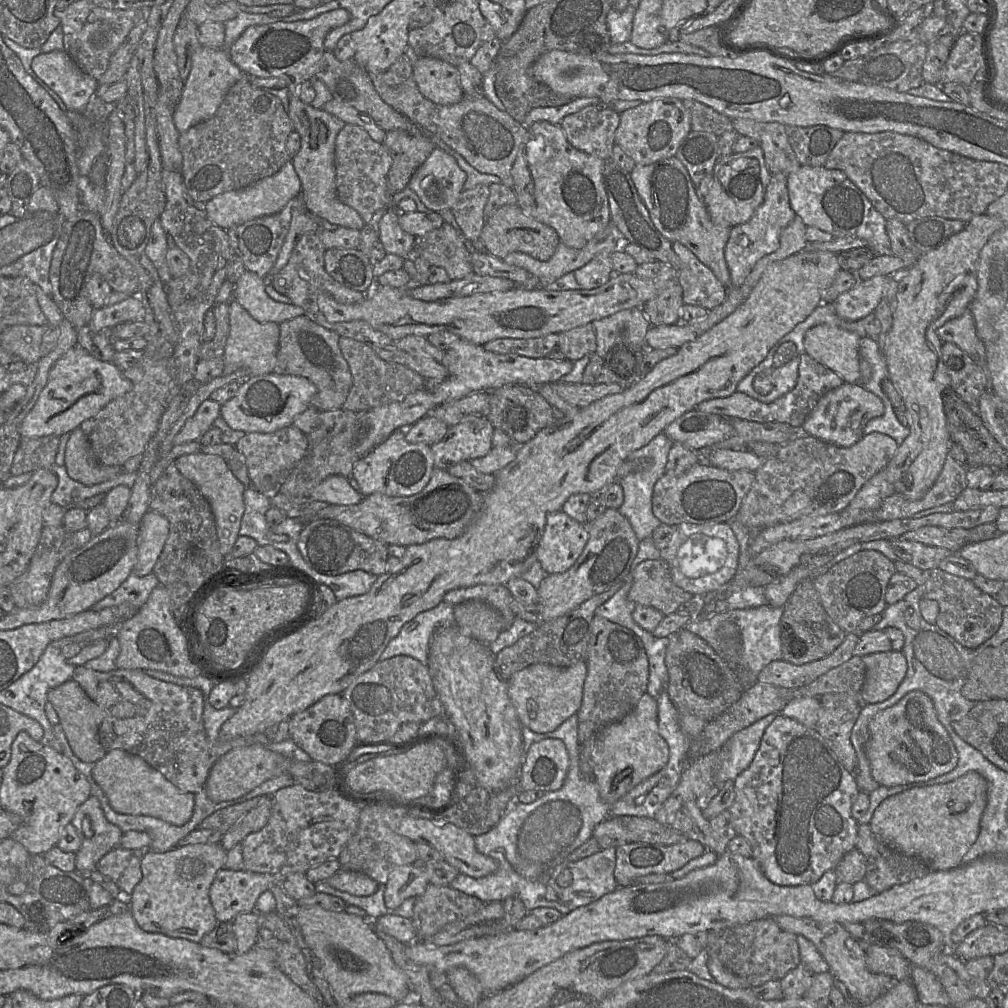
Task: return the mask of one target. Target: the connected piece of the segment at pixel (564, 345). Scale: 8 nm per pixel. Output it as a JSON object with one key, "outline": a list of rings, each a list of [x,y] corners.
{"outline":[[[592,323],[556,334],[559,335],[558,349],[572,362],[596,351],[596,334]]]}

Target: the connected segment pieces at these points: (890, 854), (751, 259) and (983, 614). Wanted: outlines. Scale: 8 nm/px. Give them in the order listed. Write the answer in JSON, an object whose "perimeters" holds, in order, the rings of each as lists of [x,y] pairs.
{"perimeters":[[[[859,824],[856,847],[866,860],[864,880],[877,894],[922,878],[930,872],[918,858],[907,856],[878,839],[869,824]]],[[[783,173],[771,174],[763,202],[755,210],[752,217],[747,222],[731,228],[730,236],[724,249],[731,287],[741,286],[757,261],[779,248],[780,234],[795,218],[795,215],[796,213],[790,206],[787,176]]],[[[901,560],[894,563],[897,572],[912,578],[922,587],[922,598],[938,602],[939,614],[935,625],[964,647],[979,647],[999,629],[1003,607],[977,588],[972,580],[946,573],[939,568],[924,570]]]]}

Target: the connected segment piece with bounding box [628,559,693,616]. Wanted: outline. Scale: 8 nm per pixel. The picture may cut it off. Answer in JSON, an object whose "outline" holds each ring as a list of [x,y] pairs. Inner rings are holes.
{"outline":[[[662,559],[641,562],[632,572],[633,583],[628,599],[637,605],[653,607],[664,616],[677,611],[678,607],[690,600],[693,594],[677,586],[670,574],[668,565]]]}

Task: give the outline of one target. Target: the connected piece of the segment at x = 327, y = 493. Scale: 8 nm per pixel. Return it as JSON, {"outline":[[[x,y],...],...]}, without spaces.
{"outline":[[[333,475],[314,487],[309,497],[330,505],[353,505],[361,502],[364,496],[350,486],[347,477]]]}

